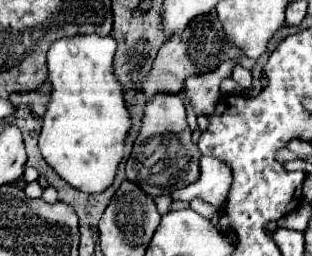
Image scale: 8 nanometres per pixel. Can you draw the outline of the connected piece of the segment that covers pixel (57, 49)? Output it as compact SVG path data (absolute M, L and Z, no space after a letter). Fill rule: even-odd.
M80 35L80 37L64 37L54 41L48 51L48 81L52 85L48 109L42 119L42 133L38 139L38 147L46 163L74 189L82 193L102 193L106 191L116 177L118 165L124 157L126 135L132 127L130 111L124 101L124 87L114 75L114 51L116 43L108 37L98 35Z

